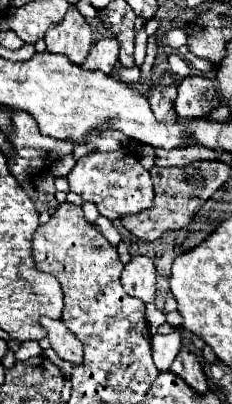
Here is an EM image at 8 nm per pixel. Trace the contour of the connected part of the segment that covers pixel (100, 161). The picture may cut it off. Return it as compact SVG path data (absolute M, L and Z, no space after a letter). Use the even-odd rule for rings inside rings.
M124 149L114 153L90 153L76 161L74 169L68 175L70 191L80 195L84 201L90 201L98 207L98 213L110 221L120 219L122 215L136 215L154 205L154 187L150 173L140 165L138 155L132 155Z

